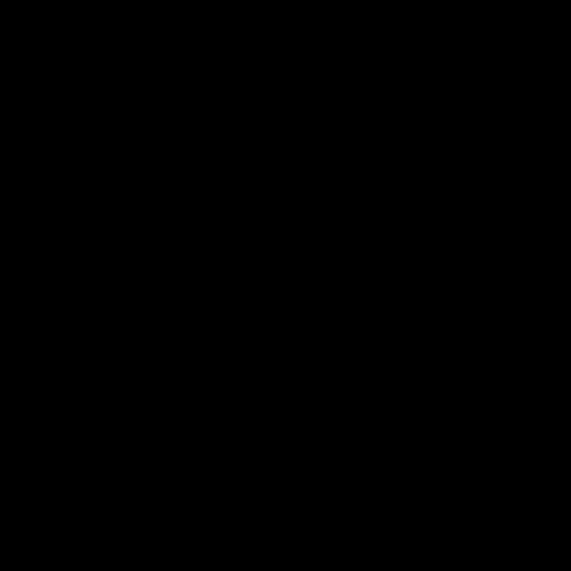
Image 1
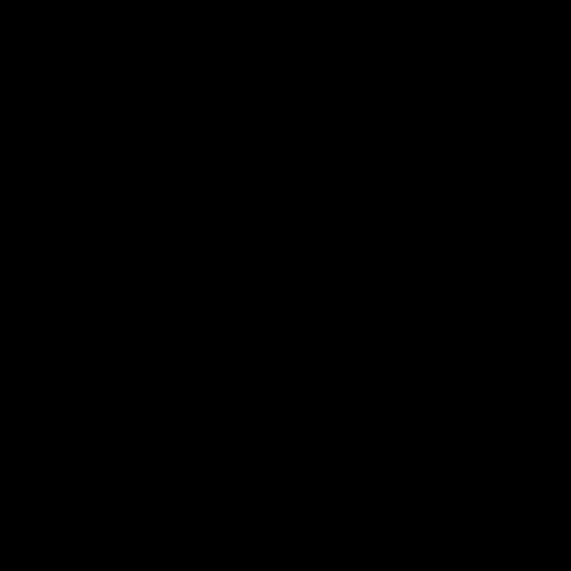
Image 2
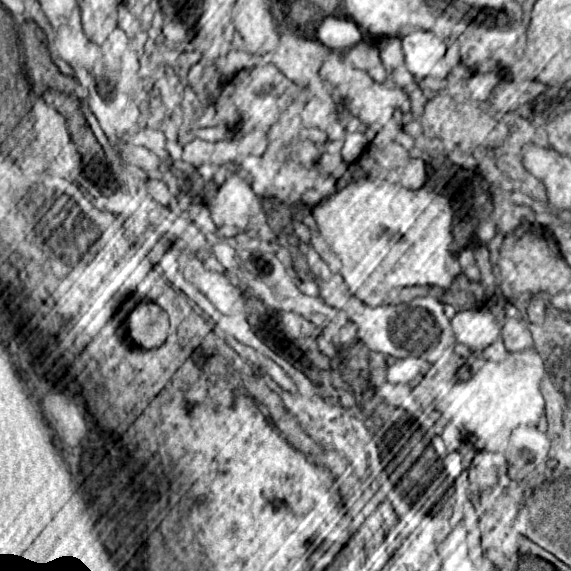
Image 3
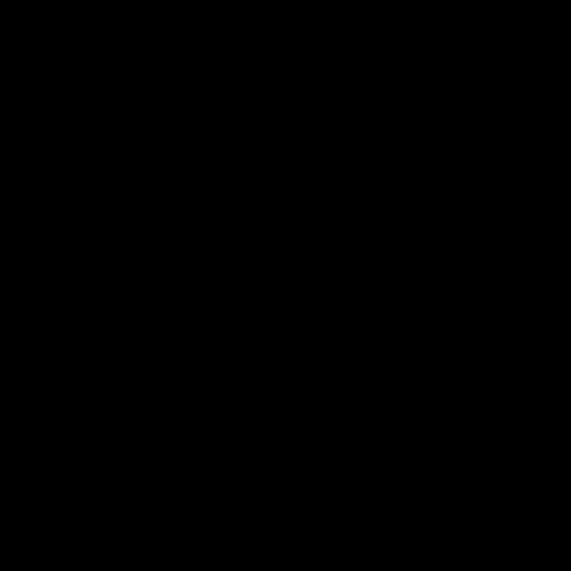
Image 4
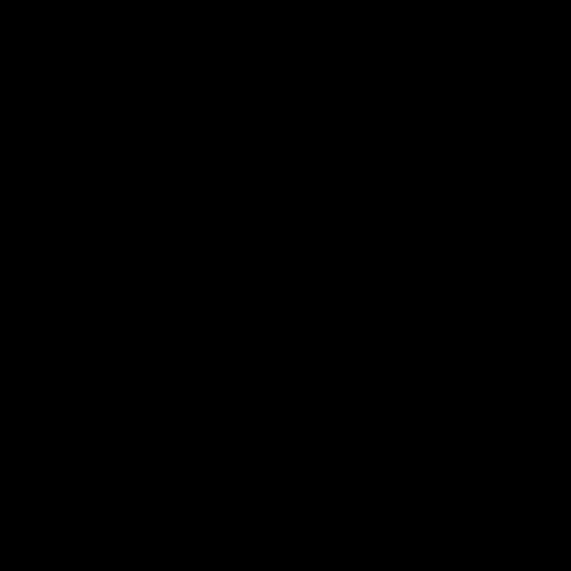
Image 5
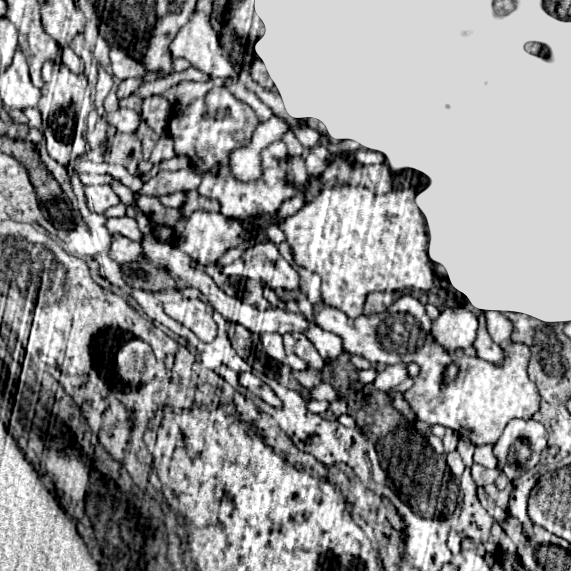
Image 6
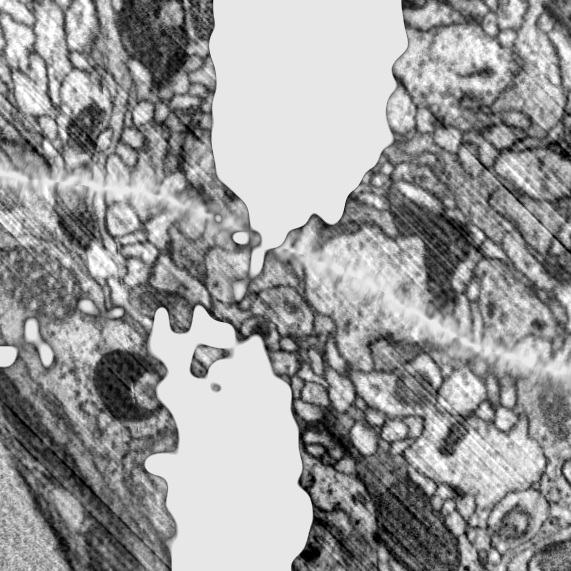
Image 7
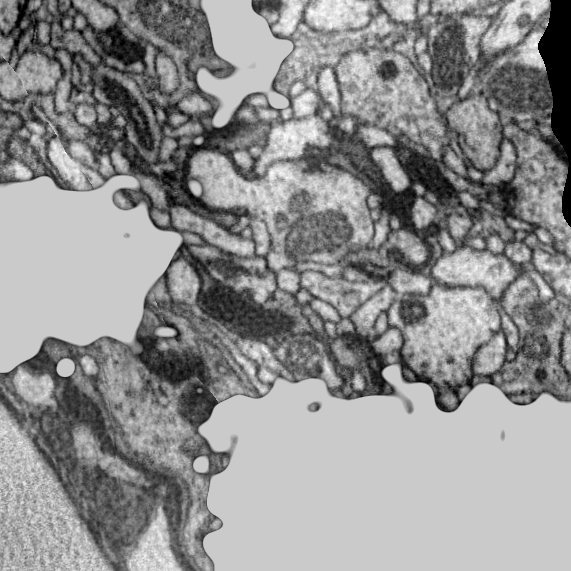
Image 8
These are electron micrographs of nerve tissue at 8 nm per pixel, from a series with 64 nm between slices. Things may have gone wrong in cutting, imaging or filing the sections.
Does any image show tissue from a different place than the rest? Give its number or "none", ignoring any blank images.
none

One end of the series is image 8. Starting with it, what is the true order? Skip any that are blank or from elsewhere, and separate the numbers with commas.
8, 3, 6, 7

